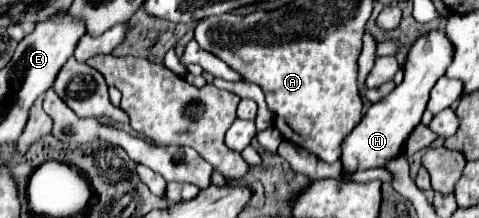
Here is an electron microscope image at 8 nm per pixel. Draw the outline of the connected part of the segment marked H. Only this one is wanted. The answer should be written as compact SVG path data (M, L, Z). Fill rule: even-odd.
M443 30L425 32L407 46L407 58L403 62L403 82L397 84L391 90L391 94L371 104L363 120L353 128L353 132L343 142L341 162L345 172L381 168L403 152L403 144L407 142L409 132L421 122L421 114L425 112L431 88L445 74L451 60L453 44L449 42Z

